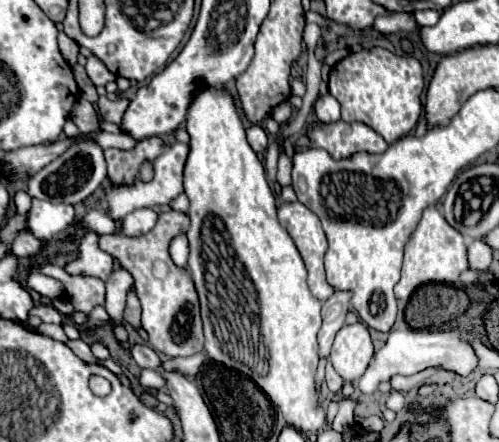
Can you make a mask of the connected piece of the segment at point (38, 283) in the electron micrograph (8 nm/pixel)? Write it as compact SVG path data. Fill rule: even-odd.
M35 272L35 274L29 276L27 286L29 286L31 290L39 292L39 294L45 296L45 298L51 298L51 300L65 294L65 286L63 286L59 280L49 278L49 276L45 276L45 274L39 274L39 272Z

